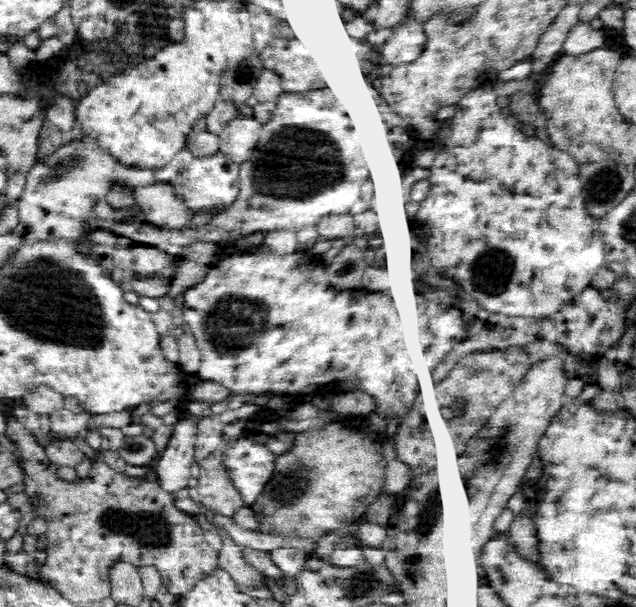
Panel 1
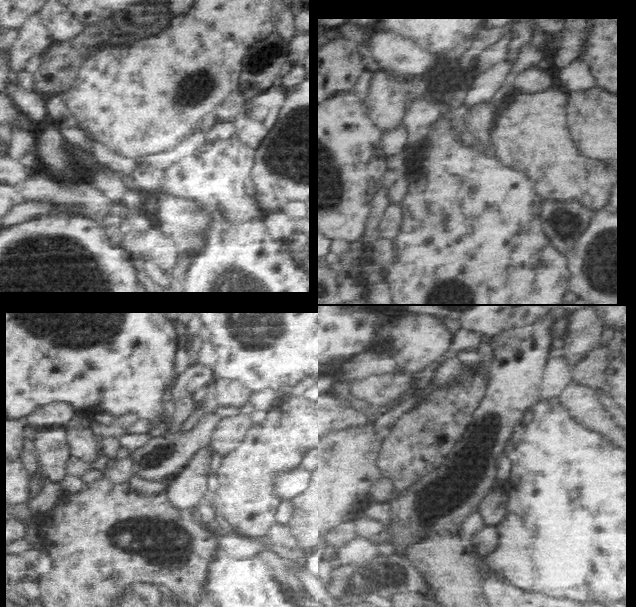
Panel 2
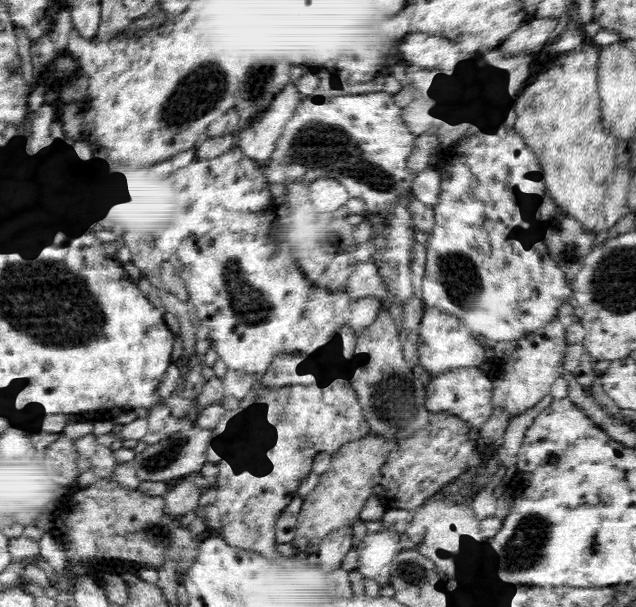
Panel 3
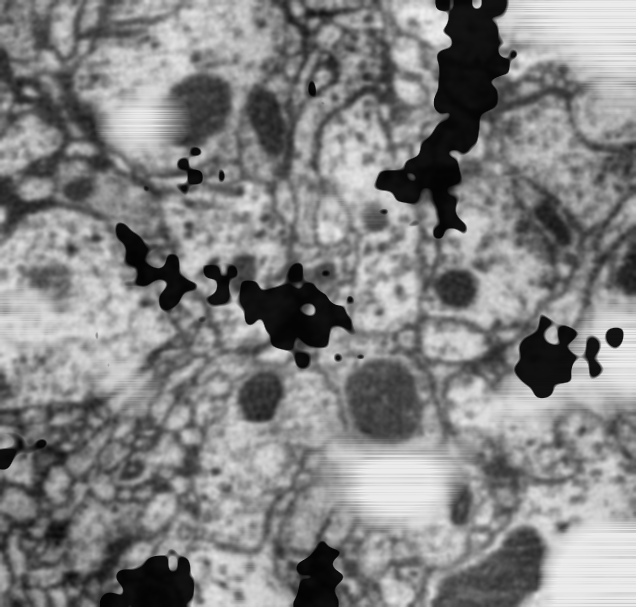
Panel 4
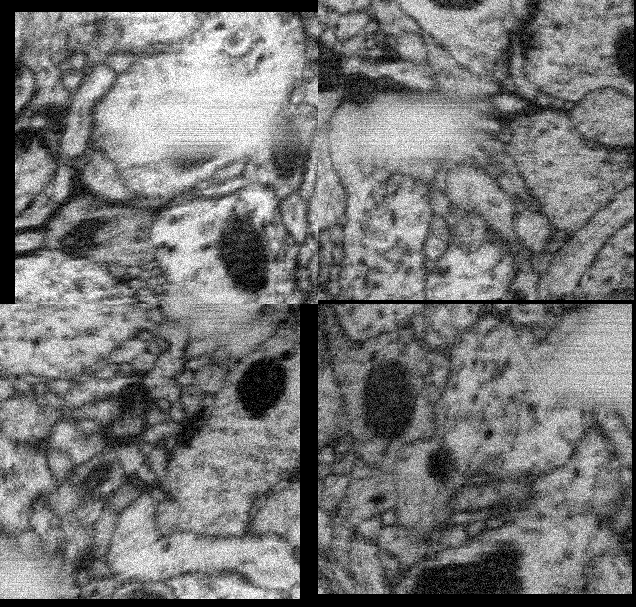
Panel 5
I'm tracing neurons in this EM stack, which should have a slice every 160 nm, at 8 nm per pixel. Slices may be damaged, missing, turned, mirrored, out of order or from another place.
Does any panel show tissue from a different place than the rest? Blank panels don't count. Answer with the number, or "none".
none

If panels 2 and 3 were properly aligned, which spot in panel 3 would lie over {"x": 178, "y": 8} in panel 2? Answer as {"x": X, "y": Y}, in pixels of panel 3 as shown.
{"x": 186, "y": 13}

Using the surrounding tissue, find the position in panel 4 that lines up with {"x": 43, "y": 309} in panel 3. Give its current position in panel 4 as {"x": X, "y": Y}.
{"x": 53, "y": 289}

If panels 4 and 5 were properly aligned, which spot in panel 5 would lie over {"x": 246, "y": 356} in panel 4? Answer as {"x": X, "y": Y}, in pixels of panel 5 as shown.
{"x": 242, "y": 352}

